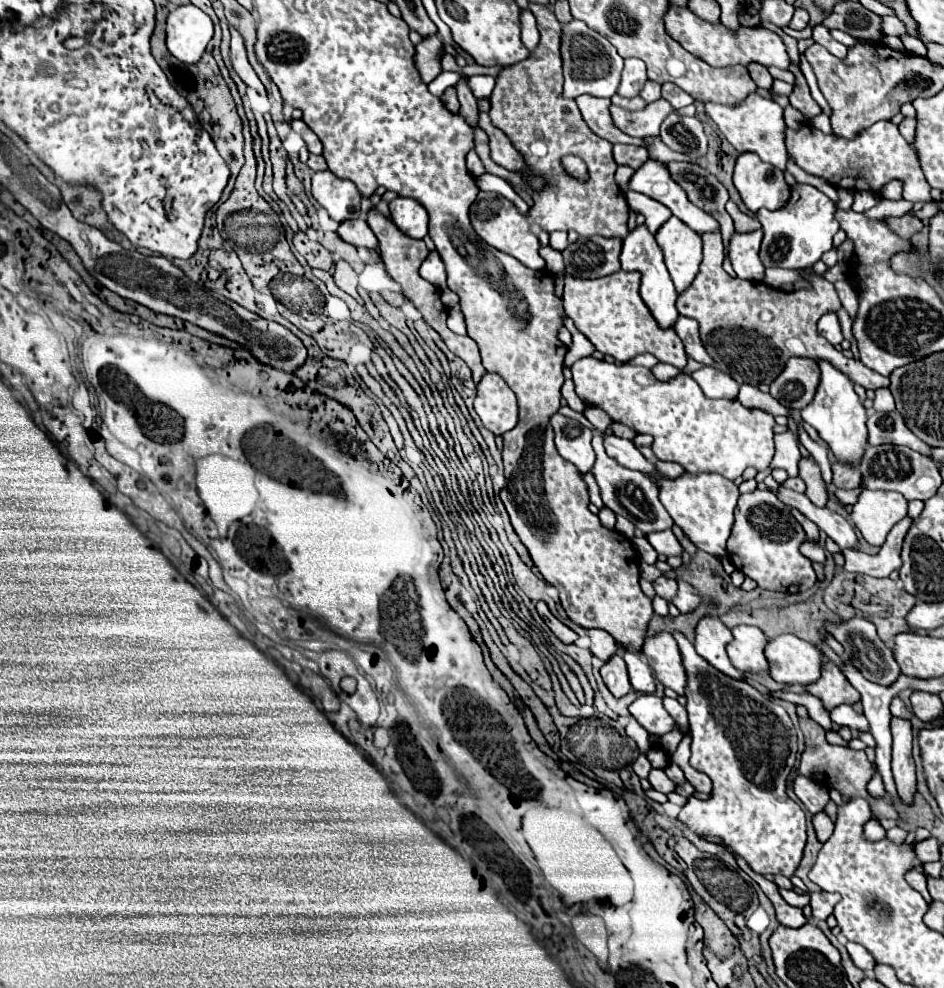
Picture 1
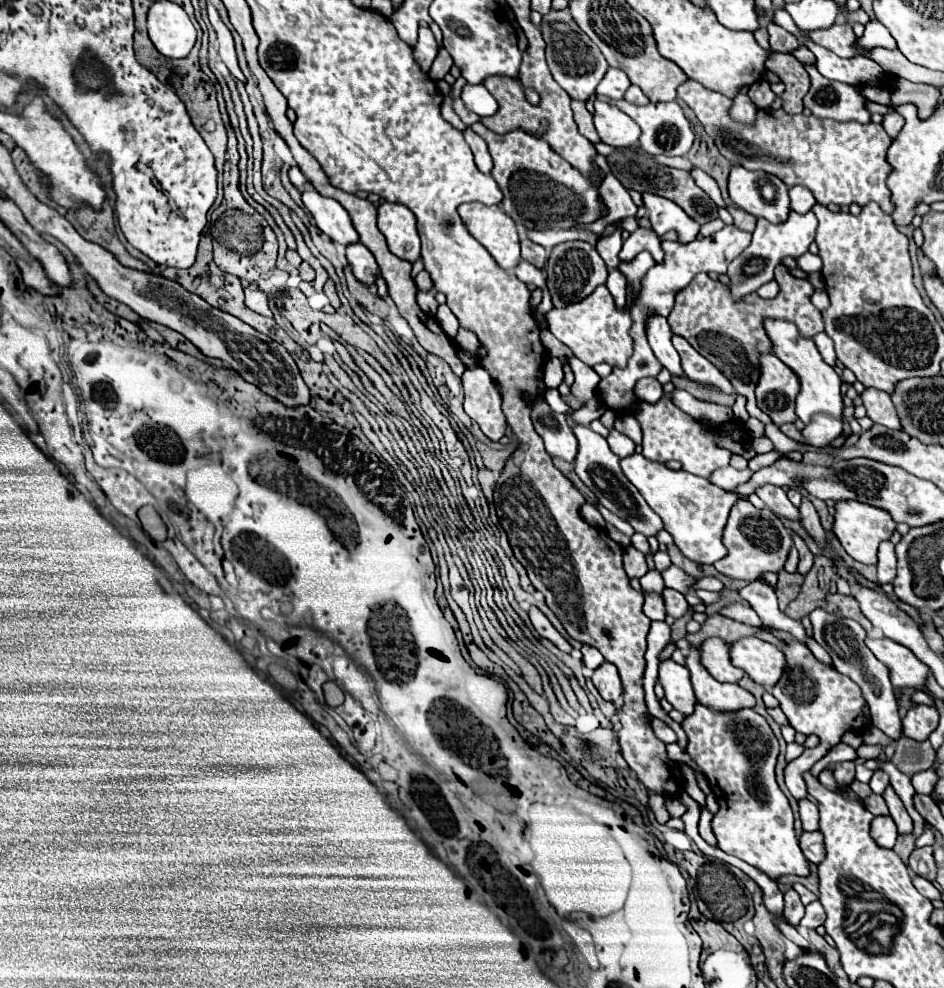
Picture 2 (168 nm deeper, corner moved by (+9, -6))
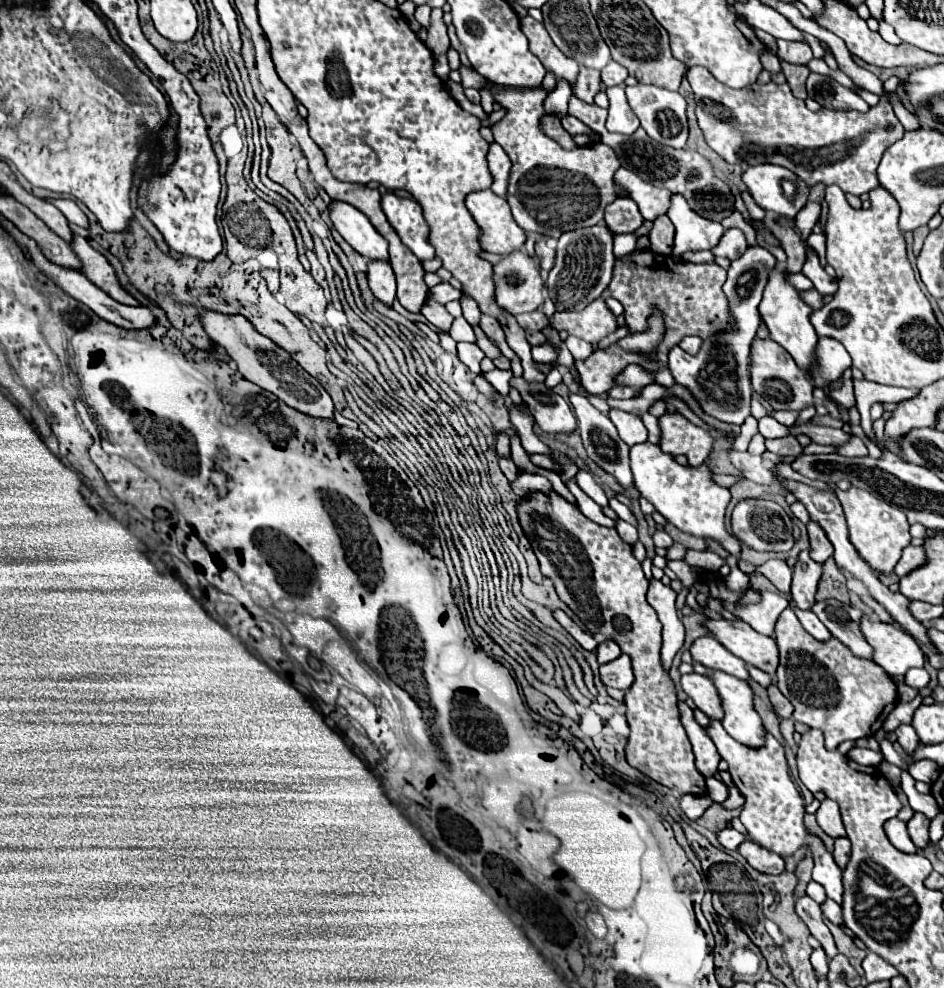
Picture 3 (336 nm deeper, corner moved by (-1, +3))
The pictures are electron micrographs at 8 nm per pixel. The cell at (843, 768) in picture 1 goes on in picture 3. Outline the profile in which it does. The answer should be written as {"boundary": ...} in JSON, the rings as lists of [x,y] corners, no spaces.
{"boundary":[[[772,682],[766,690],[768,690],[768,698],[770,698],[770,702],[772,702],[774,712],[778,714],[778,718],[790,718],[792,712],[794,712],[790,700],[788,700],[780,690],[778,690],[778,686],[776,686],[774,682]]]}

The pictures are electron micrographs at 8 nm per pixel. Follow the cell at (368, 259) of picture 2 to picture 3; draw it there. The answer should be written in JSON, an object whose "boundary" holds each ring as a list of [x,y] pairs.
{"boundary":[[[368,262],[368,284],[382,304],[392,306],[396,298],[396,278],[388,262]]]}

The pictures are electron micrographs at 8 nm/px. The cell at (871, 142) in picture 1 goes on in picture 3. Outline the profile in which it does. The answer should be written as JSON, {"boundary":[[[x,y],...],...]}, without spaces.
{"boundary":[[[694,66],[686,74],[694,100],[696,100],[696,120],[704,134],[706,144],[720,154],[728,164],[744,164],[744,166],[756,166],[756,164],[776,164],[792,170],[800,180],[804,180],[808,186],[814,186],[818,182],[822,184],[836,184],[844,192],[862,196],[878,186],[876,170],[880,164],[882,154],[888,146],[892,146],[896,140],[904,136],[904,126],[898,122],[892,104],[886,98],[880,98],[880,102],[870,108],[868,112],[838,112],[838,110],[820,110],[810,112],[804,104],[804,100],[796,98],[790,92],[788,84],[774,84],[768,82],[764,86],[750,84],[746,88],[730,88],[722,82],[718,82],[706,68]]]}

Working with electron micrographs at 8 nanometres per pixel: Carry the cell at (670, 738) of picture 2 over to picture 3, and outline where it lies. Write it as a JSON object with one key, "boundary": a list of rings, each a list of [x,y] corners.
{"boundary":[[[712,720],[712,726],[706,728],[706,732],[714,740],[720,756],[728,762],[730,776],[732,776],[734,784],[738,786],[738,790],[746,798],[740,820],[746,826],[748,834],[744,836],[736,830],[718,832],[718,840],[722,842],[722,846],[726,850],[736,850],[744,838],[750,838],[758,846],[762,844],[766,850],[772,850],[772,852],[784,856],[784,854],[796,852],[800,846],[806,844],[814,854],[812,880],[818,882],[826,890],[828,898],[842,904],[842,894],[844,894],[842,870],[838,870],[832,854],[826,852],[824,844],[816,836],[808,834],[808,830],[804,826],[804,802],[802,802],[802,798],[800,798],[800,794],[798,794],[790,774],[788,774],[784,748],[778,744],[778,740],[774,740],[774,736],[766,734],[766,746],[762,750],[750,750],[748,746],[742,746],[740,742],[730,738],[730,734],[726,734],[726,730],[722,728],[722,722],[718,722],[718,720]]]}

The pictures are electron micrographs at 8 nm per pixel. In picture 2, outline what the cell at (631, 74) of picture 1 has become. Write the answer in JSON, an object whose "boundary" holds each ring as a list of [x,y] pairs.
{"boundary":[[[608,69],[608,75],[604,75],[596,93],[610,99],[624,99],[624,93],[628,91],[628,87],[630,87],[630,79],[624,71]]]}

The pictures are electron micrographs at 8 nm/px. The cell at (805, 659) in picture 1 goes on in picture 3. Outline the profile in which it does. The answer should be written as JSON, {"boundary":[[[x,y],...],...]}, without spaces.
{"boundary":[[[706,618],[704,628],[734,656],[774,676],[774,670],[778,668],[778,646],[774,638],[758,634],[740,620]]]}

